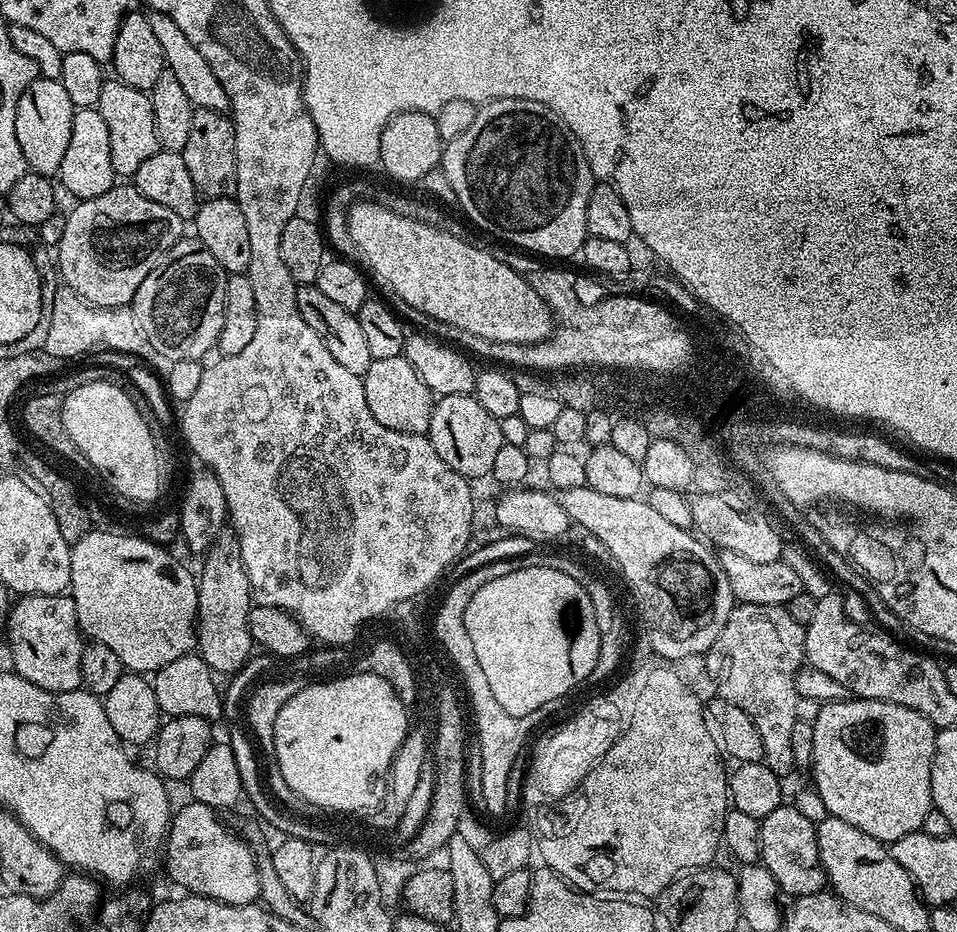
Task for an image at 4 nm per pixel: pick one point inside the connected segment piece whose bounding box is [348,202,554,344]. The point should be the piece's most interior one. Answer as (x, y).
(430, 269)

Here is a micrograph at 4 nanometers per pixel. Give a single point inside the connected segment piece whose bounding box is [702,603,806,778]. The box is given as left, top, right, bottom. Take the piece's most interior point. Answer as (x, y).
(753, 662)

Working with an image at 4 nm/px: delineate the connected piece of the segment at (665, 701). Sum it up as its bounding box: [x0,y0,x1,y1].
[534,666,730,898]

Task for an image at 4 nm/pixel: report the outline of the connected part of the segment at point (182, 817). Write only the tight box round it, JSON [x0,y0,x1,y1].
[166,802,260,904]

